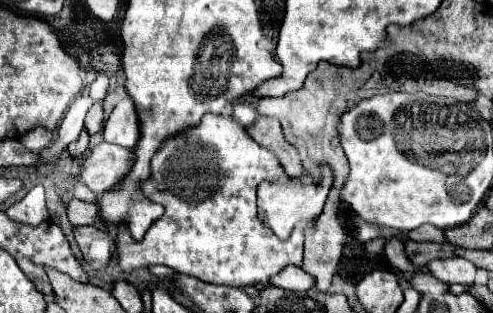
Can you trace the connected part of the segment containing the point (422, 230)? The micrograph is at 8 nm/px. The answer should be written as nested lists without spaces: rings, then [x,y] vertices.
[[[422,225],[414,231],[408,233],[408,237],[412,241],[434,241],[434,243],[444,243],[446,237],[444,237],[444,229],[436,229],[434,225]]]

